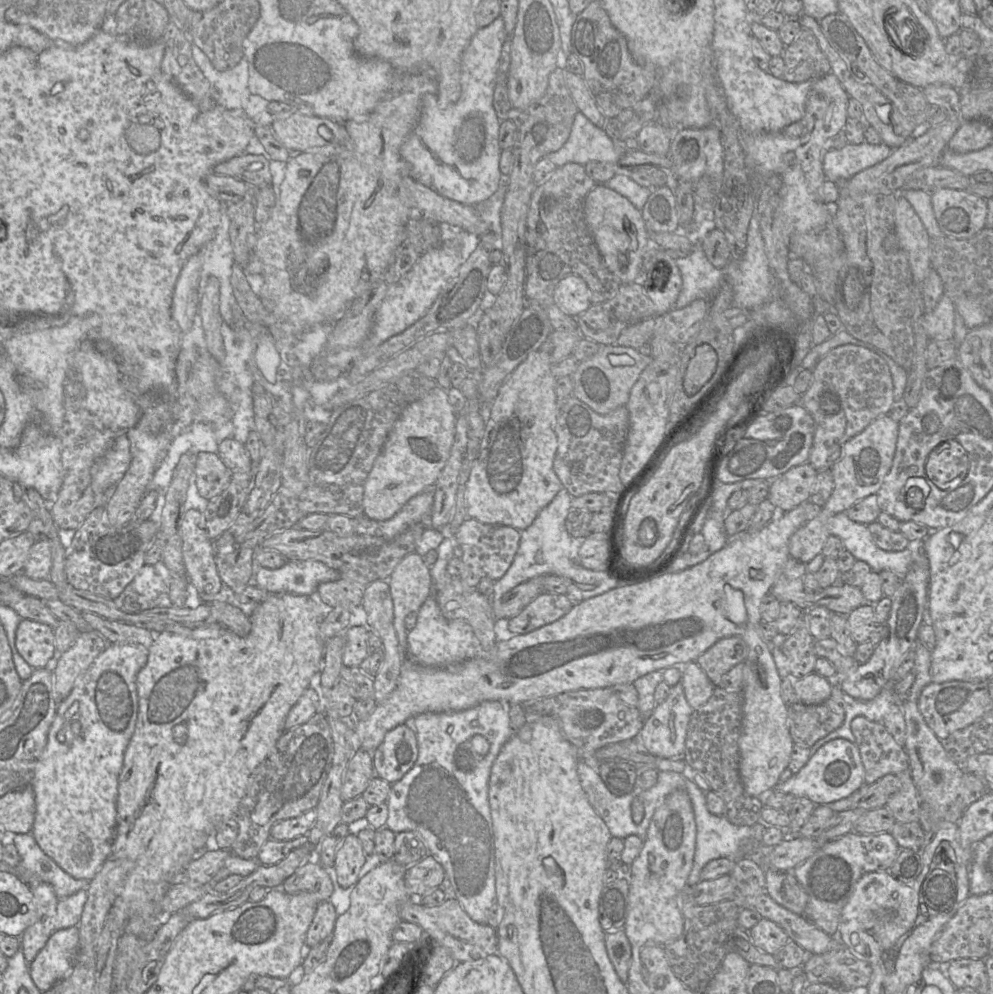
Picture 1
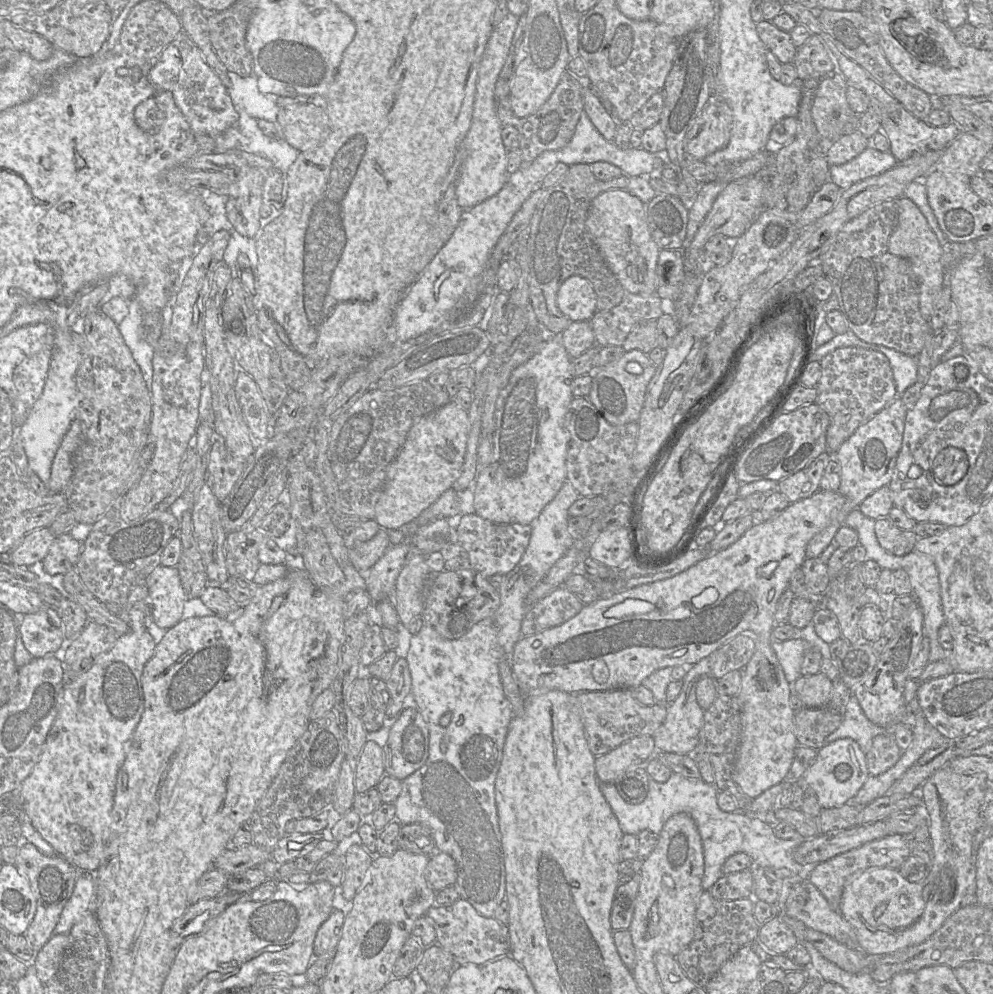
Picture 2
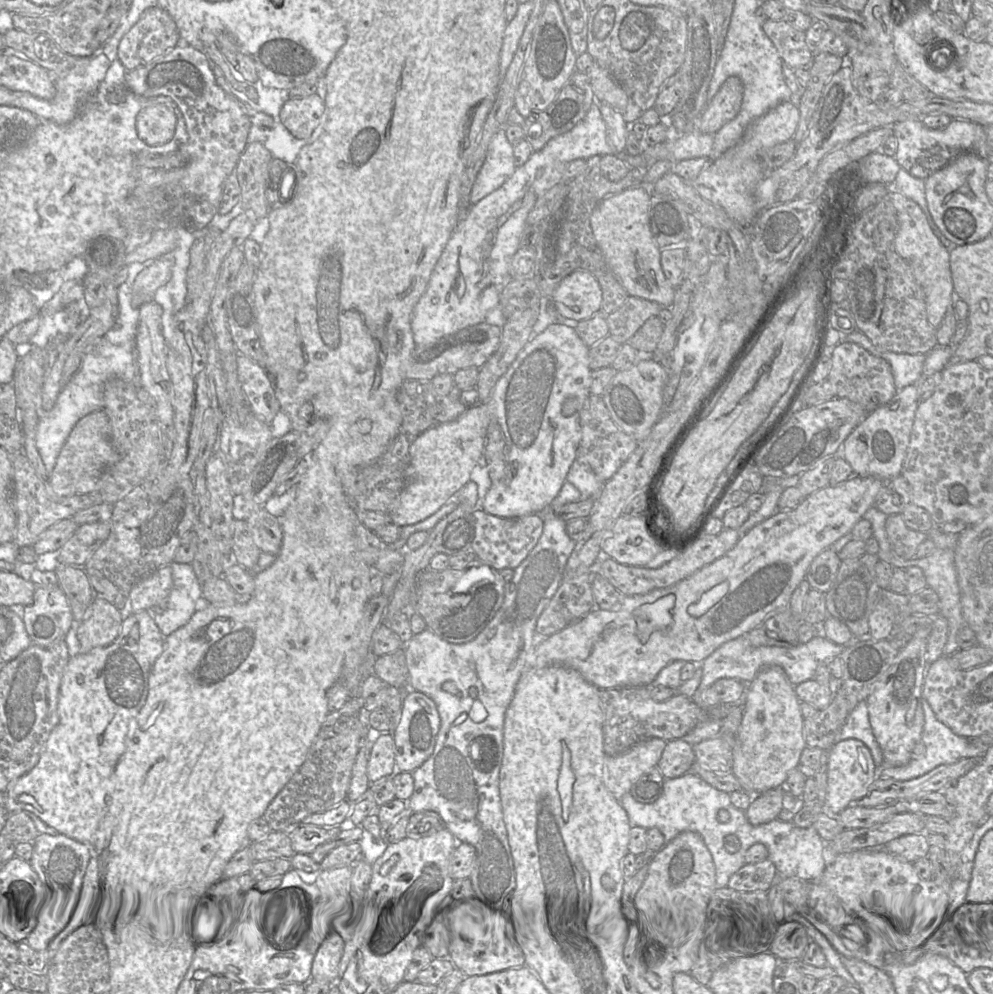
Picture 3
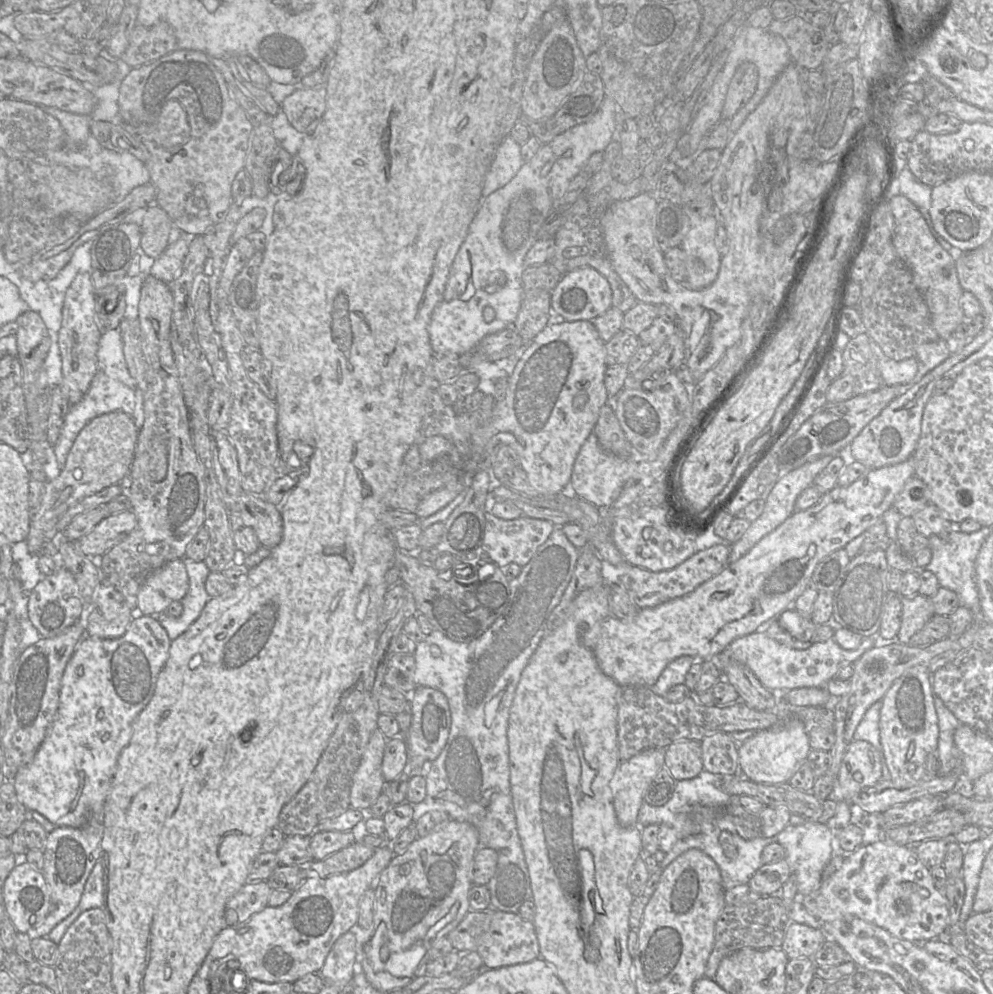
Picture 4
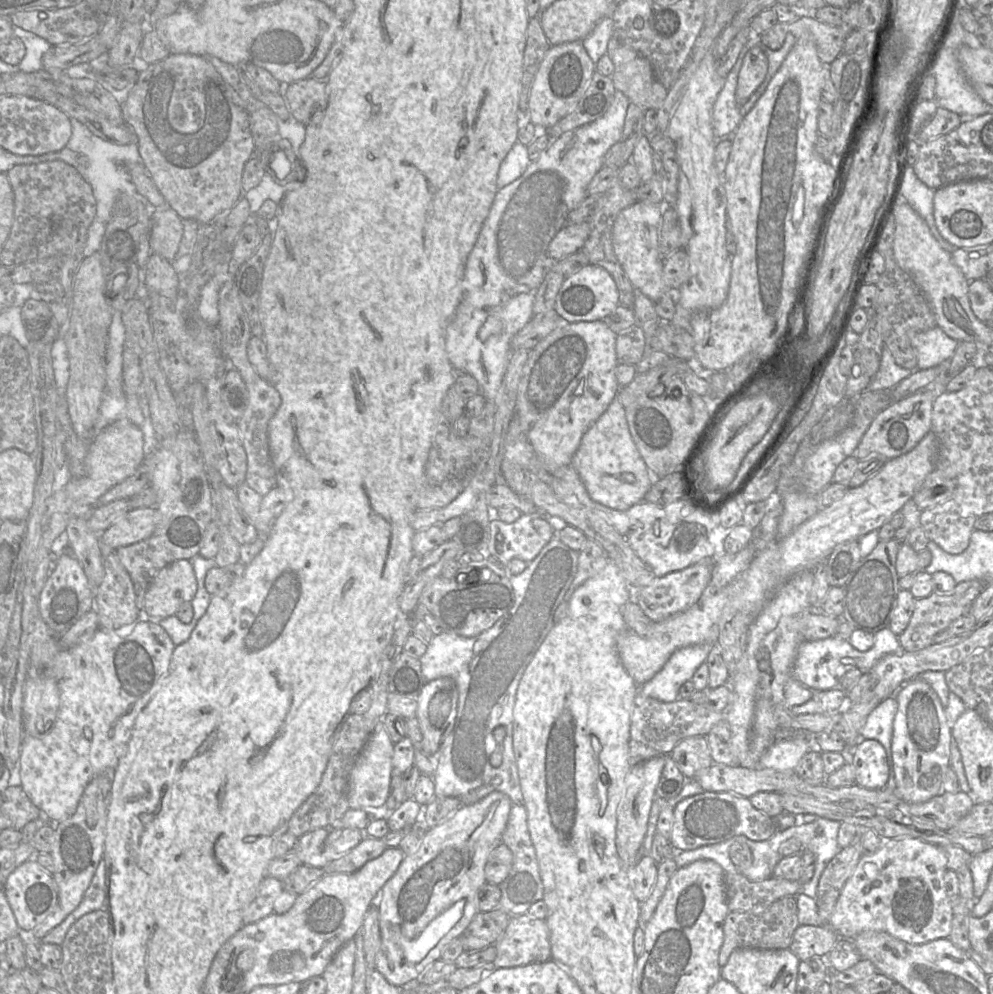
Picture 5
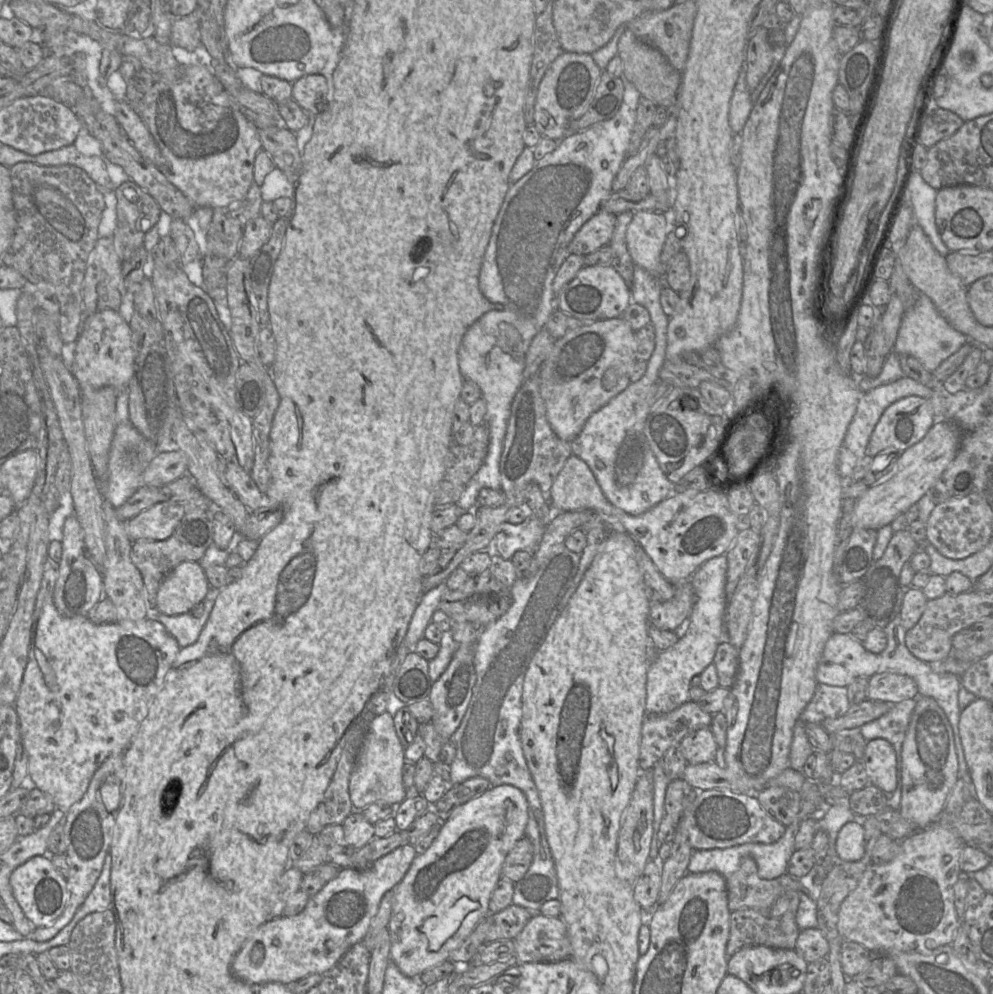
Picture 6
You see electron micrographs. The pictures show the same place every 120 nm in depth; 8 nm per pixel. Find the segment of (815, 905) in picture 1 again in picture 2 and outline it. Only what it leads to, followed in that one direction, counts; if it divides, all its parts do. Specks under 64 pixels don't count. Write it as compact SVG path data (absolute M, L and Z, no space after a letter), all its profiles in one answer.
M891 834L816 864L807 878L827 899L831 907L839 910L845 888L857 876L869 868L898 869L910 855L909 838L900 834Z

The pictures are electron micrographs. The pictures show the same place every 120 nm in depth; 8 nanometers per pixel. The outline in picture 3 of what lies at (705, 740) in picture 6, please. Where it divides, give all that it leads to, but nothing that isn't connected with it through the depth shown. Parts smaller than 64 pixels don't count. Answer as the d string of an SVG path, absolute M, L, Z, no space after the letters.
M674 739L666 741L657 767L665 779L671 779L690 772L695 761L693 745L683 739Z

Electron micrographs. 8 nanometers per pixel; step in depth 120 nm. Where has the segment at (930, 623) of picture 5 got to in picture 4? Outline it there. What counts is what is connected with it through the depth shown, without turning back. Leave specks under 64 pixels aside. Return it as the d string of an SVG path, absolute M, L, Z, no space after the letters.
M921 594L903 596L901 603L901 625L897 636L901 644L907 645L910 638L920 631L935 613L931 597Z

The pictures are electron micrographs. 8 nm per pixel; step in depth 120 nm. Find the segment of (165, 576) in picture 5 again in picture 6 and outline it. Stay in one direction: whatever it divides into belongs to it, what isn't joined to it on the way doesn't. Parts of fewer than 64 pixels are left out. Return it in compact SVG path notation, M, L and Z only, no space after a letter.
M182 562L161 582L156 608L167 616L189 613L204 600L210 589L205 571L198 562Z

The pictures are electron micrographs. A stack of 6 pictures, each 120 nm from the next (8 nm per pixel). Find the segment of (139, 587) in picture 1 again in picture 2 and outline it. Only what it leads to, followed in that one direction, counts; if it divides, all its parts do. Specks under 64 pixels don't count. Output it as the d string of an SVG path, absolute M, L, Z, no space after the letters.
M159 565L145 579L152 619L160 628L170 629L183 619L188 597L177 567Z

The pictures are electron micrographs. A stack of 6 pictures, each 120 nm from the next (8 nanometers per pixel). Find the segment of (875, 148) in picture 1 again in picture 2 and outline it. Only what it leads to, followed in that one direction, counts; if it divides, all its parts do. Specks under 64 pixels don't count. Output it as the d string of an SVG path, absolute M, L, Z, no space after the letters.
M867 147L851 161L830 166L829 179L840 190L845 190L857 182L890 170L897 163L890 152L880 152L873 147Z

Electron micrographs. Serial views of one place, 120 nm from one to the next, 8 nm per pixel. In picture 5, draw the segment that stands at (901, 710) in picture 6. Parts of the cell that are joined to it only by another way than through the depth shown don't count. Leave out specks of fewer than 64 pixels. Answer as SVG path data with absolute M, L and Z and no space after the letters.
M890 696L868 715L860 732L860 738L877 740L885 748L888 766L893 766L891 742L893 736L893 721L898 704L894 696Z

